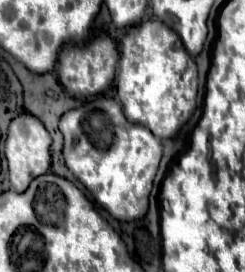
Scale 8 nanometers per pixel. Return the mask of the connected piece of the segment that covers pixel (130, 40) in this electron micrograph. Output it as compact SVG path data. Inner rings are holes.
M158 20L134 26L122 38L116 94L126 118L146 126L156 138L172 140L196 108L196 64L178 34Z

